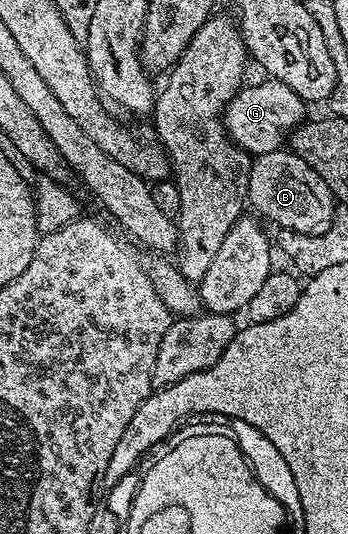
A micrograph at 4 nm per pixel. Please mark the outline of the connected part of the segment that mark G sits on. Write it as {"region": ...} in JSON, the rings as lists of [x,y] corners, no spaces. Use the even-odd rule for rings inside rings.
{"region":[[[262,78],[259,84],[247,83],[239,88],[224,113],[224,127],[226,135],[242,148],[249,152],[251,157],[263,156],[269,152],[279,151],[282,144],[287,143],[288,137],[299,124],[307,119],[307,101],[292,90],[292,86],[284,86],[284,82]]]}

